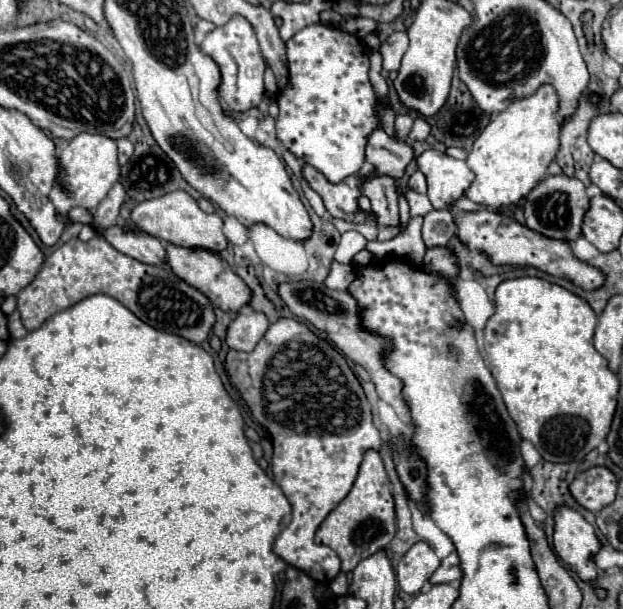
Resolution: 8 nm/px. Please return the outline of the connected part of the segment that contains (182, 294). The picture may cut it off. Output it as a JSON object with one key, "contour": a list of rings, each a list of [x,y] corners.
{"contour":[[[95,236],[91,244],[73,238],[59,246],[43,262],[35,280],[17,294],[17,310],[21,312],[23,326],[27,330],[37,330],[49,316],[73,306],[75,302],[91,294],[107,294],[127,306],[137,318],[141,318],[149,326],[179,334],[195,344],[201,344],[215,324],[215,312],[211,314],[209,298],[189,286],[185,280],[177,278],[167,264],[143,264],[117,252],[101,236]]]}

